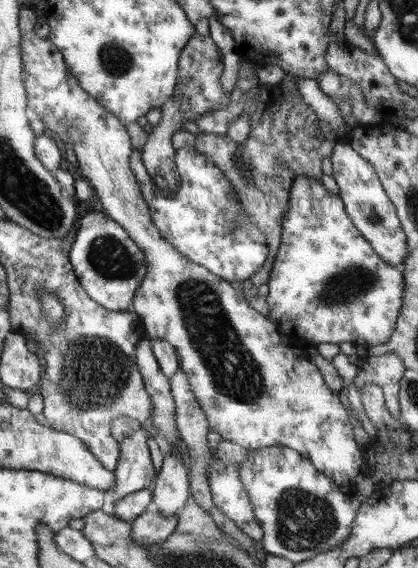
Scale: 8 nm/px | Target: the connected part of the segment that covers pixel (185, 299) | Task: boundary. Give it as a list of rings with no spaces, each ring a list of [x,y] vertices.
[[[37,29],[33,31],[25,32],[21,35],[21,47],[23,48],[23,60],[24,60],[24,84],[27,88],[28,95],[28,110],[32,116],[38,117],[42,120],[45,128],[51,129],[53,133],[59,135],[61,141],[63,141],[69,149],[74,150],[75,158],[72,161],[72,167],[77,167],[81,177],[86,178],[92,187],[95,188],[96,195],[103,207],[103,211],[113,221],[121,224],[121,227],[127,229],[127,232],[132,239],[136,241],[137,245],[140,245],[141,249],[144,250],[144,254],[147,255],[147,274],[144,275],[143,282],[140,283],[139,289],[137,289],[137,295],[133,299],[131,310],[136,312],[140,319],[143,321],[144,327],[147,330],[146,337],[151,339],[164,339],[167,343],[171,343],[176,351],[179,353],[180,369],[186,373],[191,391],[194,393],[196,400],[199,402],[201,409],[204,411],[206,418],[209,422],[211,431],[219,433],[223,439],[231,441],[240,447],[245,449],[260,450],[269,447],[289,447],[293,448],[294,451],[300,452],[301,455],[308,457],[309,461],[312,461],[313,465],[323,472],[325,476],[328,476],[333,483],[344,487],[347,483],[351,483],[355,477],[361,473],[363,465],[365,465],[365,458],[361,457],[361,449],[359,445],[355,443],[353,439],[353,429],[351,429],[351,423],[349,423],[349,414],[345,409],[339,394],[335,395],[323,381],[323,375],[319,373],[319,369],[315,366],[312,359],[308,356],[307,350],[304,348],[294,347],[291,349],[283,339],[279,330],[279,325],[273,323],[267,316],[257,312],[253,307],[249,306],[249,301],[244,296],[244,292],[239,289],[232,287],[228,280],[221,279],[221,276],[215,275],[208,268],[203,267],[201,264],[195,263],[188,256],[185,256],[182,252],[177,250],[167,239],[164,234],[160,231],[160,228],[151,221],[149,215],[149,208],[147,207],[147,201],[144,197],[141,197],[139,186],[137,185],[138,179],[133,177],[131,169],[129,169],[129,155],[131,155],[131,138],[129,132],[126,130],[126,124],[112,112],[109,112],[104,105],[101,105],[99,101],[93,96],[89,96],[88,92],[80,86],[79,80],[71,72],[68,67],[67,61],[64,56],[61,55],[59,48],[52,43],[50,36],[41,36],[37,33]]]

